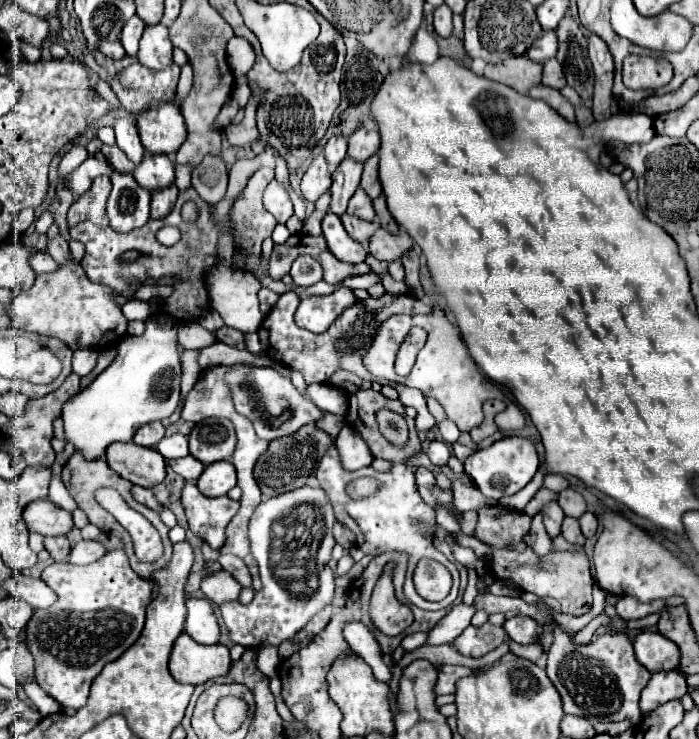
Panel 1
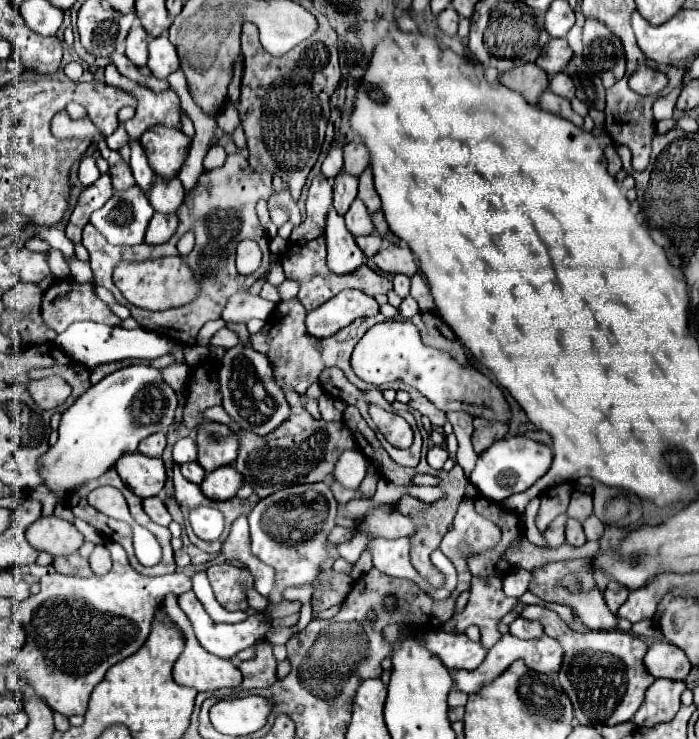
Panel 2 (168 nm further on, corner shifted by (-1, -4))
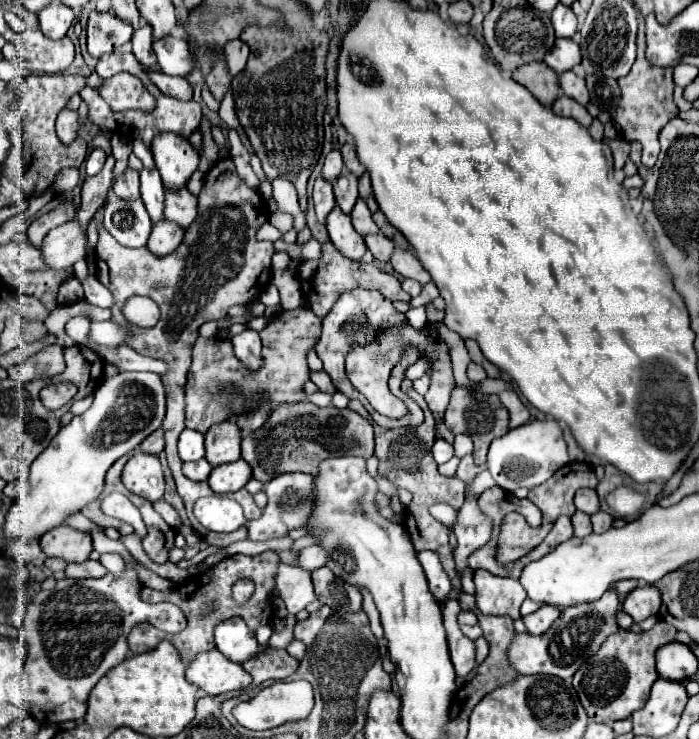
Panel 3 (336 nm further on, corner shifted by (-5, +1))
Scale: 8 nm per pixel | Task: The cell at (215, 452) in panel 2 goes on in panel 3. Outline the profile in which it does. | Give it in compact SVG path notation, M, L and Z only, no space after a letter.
M231 421L219 423L205 433L205 449L207 449L205 459L213 467L223 465L223 463L233 463L241 459L239 443L241 443L239 427Z

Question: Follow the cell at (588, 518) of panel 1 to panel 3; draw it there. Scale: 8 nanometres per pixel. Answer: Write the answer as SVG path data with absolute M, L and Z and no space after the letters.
M597 511L595 515L591 515L591 523L593 523L593 533L605 533L607 529L613 527L613 517L605 511Z

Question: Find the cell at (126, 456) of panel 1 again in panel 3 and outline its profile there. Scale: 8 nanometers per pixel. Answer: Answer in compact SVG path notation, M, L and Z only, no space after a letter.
M137 449L133 453L133 457L127 461L121 481L131 493L135 493L151 503L155 503L163 497L165 481L163 481L159 457L155 457L155 455L147 455Z

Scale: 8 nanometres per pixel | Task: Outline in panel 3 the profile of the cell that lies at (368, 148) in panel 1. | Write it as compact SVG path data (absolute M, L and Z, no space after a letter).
M345 143L345 145L341 147L341 155L343 155L343 163L345 163L345 167L347 167L347 169L349 169L353 175L361 177L361 175L365 173L365 167L359 163L353 143Z

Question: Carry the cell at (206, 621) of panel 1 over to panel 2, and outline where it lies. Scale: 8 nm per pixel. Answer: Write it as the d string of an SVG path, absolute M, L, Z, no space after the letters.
M193 592L181 594L177 600L179 600L181 610L183 610L183 612L187 614L187 618L191 620L199 644L201 644L207 652L211 652L211 654L215 654L215 656L219 656L219 658L233 658L237 652L241 652L241 650L253 646L257 640L261 640L261 638L267 634L267 630L269 630L269 620L267 620L265 616L251 616L251 618L247 618L247 620L243 620L243 622L237 622L237 624L215 624L215 622L209 618L209 614L205 612L203 604L197 600L197 596L195 596Z

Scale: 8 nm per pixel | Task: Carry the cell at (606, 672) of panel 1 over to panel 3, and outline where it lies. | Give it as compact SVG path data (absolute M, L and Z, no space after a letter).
M659 621L651 631L619 631L603 643L603 647L575 673L573 687L585 707L589 719L595 723L611 723L627 719L633 711L641 709L649 699L651 685L659 679L655 669L655 651L675 641L677 629L665 621Z

